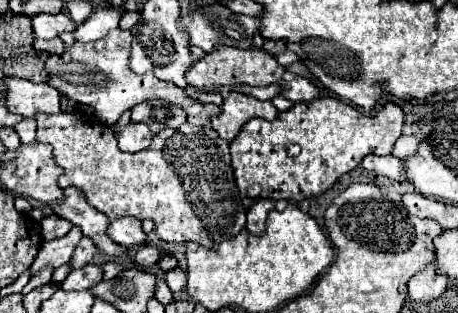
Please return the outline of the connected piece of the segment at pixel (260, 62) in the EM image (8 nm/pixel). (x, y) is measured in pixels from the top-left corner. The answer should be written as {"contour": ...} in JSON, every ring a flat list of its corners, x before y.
{"contour":[[223,46,207,54,203,60,195,62,187,72,187,82,195,88,219,88,219,86,235,86,235,84,269,86,269,84,277,84,283,72,285,72,285,66,281,66,277,58,273,54,267,54,265,50,241,50,241,48]]}

